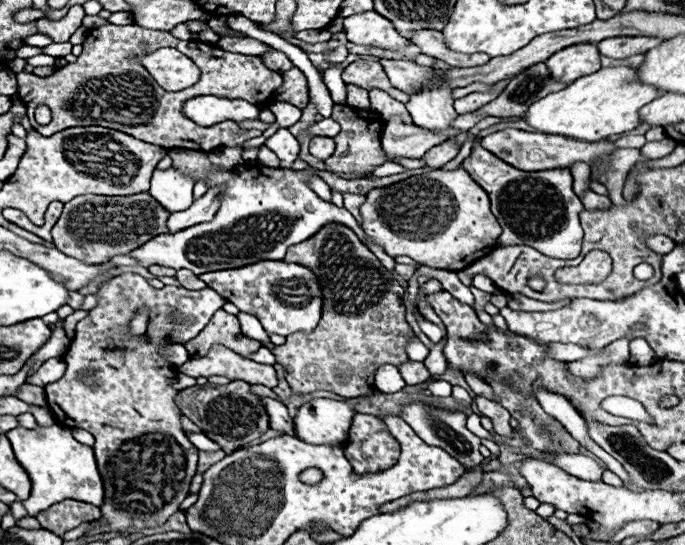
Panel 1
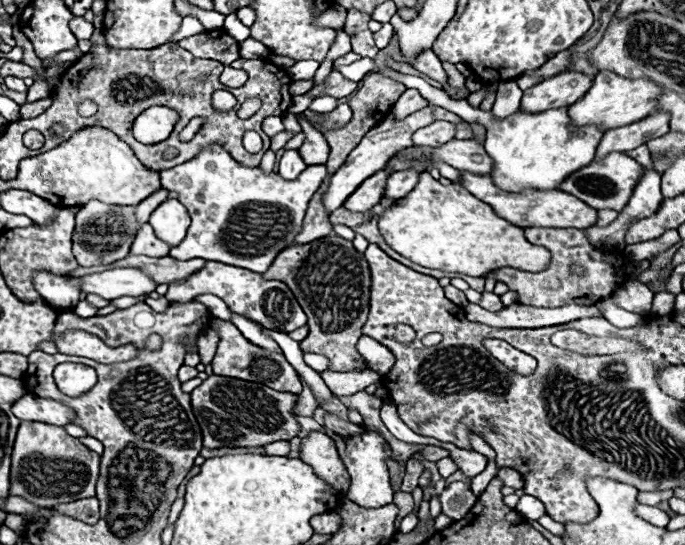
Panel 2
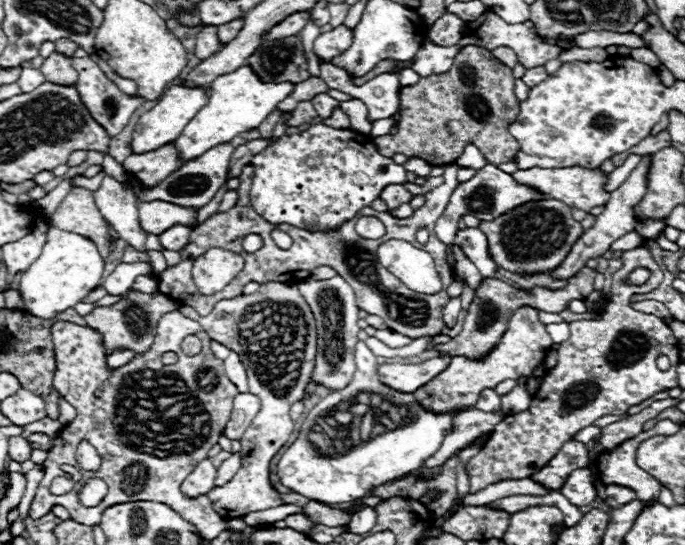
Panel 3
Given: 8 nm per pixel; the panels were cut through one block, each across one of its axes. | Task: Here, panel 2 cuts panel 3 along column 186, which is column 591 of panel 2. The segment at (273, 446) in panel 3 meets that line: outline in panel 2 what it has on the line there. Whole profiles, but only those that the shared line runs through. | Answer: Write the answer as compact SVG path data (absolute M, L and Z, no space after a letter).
M468 304L464 308L468 320L494 326L494 328L544 328L544 326L558 326L568 324L576 318L588 316L602 316L598 306L560 306L560 308L534 308L526 304L510 304L498 312L488 312L478 304Z

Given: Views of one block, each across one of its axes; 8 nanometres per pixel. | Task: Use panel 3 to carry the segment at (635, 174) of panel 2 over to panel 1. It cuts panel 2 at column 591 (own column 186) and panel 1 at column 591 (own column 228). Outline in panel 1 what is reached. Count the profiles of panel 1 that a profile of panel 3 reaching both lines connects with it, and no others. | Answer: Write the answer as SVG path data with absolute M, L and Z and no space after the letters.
M506 128L500 132L494 132L490 136L482 138L482 148L498 156L500 160L508 162L510 166L524 170L524 172L538 172L538 170L552 170L552 168L568 168L572 162L586 162L592 164L596 158L608 156L616 146L612 140L600 140L600 142L574 142L564 136L556 134L538 134L538 132L524 132L524 130L514 130Z

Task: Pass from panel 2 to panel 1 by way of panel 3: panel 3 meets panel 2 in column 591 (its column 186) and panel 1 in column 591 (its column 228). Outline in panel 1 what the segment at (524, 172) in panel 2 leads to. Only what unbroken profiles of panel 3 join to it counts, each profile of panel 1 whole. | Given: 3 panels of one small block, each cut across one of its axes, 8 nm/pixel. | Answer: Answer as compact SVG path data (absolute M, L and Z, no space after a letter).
M608 66L594 74L586 74L570 82L564 90L552 92L546 98L534 102L526 112L526 122L546 134L562 134L578 140L596 142L614 134L624 134L642 124L638 112L648 102L656 100L660 90L656 86L642 84L636 78L632 66Z

